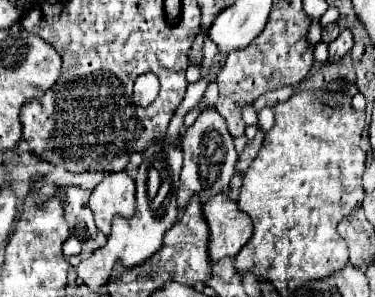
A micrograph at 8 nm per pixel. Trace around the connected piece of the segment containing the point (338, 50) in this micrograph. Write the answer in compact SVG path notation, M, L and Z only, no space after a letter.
M346 28L346 30L342 30L340 34L338 34L338 38L334 40L334 42L330 42L330 60L338 60L338 58L342 58L344 54L348 54L350 52L350 48L352 48L352 32Z

